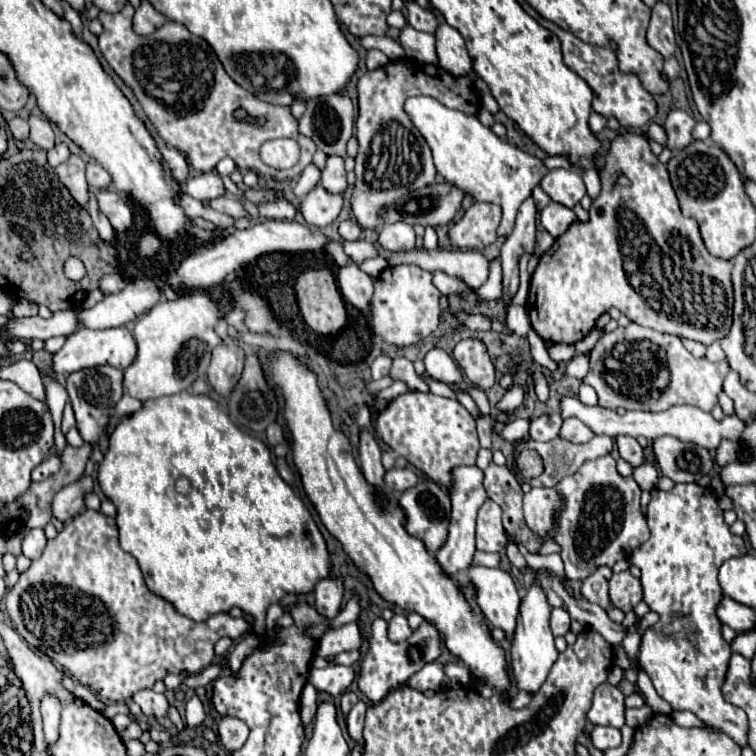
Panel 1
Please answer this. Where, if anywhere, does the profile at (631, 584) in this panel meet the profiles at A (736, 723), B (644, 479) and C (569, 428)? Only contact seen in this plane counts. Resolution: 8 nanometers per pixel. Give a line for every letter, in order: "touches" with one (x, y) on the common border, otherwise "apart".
A: touches (641, 587)
B: apart
C: apart

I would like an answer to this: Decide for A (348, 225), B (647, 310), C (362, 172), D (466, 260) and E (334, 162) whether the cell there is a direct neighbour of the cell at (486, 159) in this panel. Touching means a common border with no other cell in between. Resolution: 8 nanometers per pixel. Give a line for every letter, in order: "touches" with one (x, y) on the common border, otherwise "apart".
A: apart
B: apart
C: touches (419, 130)
D: apart
E: apart

